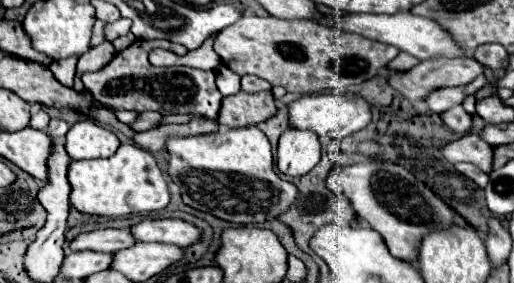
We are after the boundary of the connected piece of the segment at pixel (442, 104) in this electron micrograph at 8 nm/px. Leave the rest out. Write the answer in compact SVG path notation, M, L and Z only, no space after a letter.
M480 74L478 78L474 78L470 84L466 86L452 86L452 88L438 88L428 92L428 96L424 98L424 104L428 106L428 110L440 114L456 104L460 104L464 100L464 96L478 92L482 86L486 84L486 76Z

